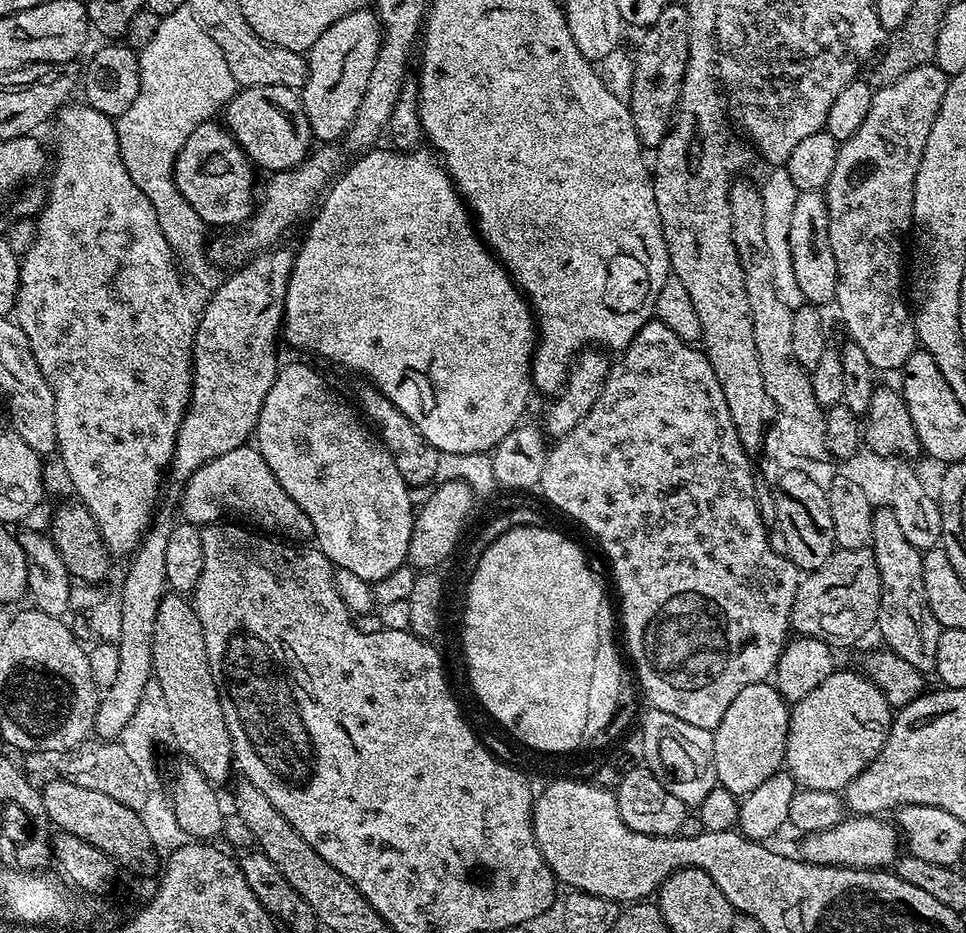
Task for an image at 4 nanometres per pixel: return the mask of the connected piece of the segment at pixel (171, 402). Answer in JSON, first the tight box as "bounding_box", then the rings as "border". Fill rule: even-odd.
{"bounding_box":[14,102,198,558],"border":[[[68,102],[68,103],[66,103],[66,104],[64,104],[64,105],[63,105],[63,107],[61,107],[61,108],[60,108],[60,109],[59,109],[59,111],[57,111],[57,112],[56,112],[56,113],[55,113],[55,116],[54,116],[54,123],[55,123],[55,122],[56,122],[56,125],[54,125],[54,126],[53,126],[53,128],[52,128],[52,140],[53,140],[53,142],[54,142],[54,143],[56,143],[56,161],[54,161],[54,162],[53,162],[53,164],[52,164],[52,161],[51,161],[51,164],[50,164],[50,176],[51,176],[51,172],[52,172],[52,181],[50,181],[50,182],[49,182],[49,184],[48,184],[48,192],[47,192],[47,191],[46,191],[46,199],[45,199],[45,201],[44,201],[44,207],[43,207],[43,208],[41,208],[41,209],[40,209],[40,211],[39,211],[39,213],[38,213],[38,215],[37,215],[37,216],[36,216],[36,217],[35,217],[35,220],[34,220],[34,221],[35,221],[35,240],[34,240],[34,242],[33,242],[33,244],[32,244],[32,245],[31,245],[31,246],[30,246],[30,248],[29,248],[29,249],[28,249],[28,250],[26,250],[26,252],[25,252],[25,253],[24,253],[24,254],[23,254],[23,255],[21,255],[21,256],[20,256],[20,285],[19,285],[19,286],[18,286],[18,294],[17,294],[17,295],[16,295],[16,307],[15,307],[15,309],[14,309],[14,319],[15,319],[15,322],[16,322],[16,324],[17,324],[17,325],[18,325],[18,326],[19,326],[19,327],[20,327],[20,329],[21,329],[21,330],[22,330],[22,334],[26,334],[26,342],[30,342],[30,350],[31,350],[31,351],[32,351],[32,353],[33,353],[33,354],[34,354],[34,362],[38,362],[38,370],[42,370],[42,374],[43,374],[43,375],[44,375],[44,377],[45,377],[45,378],[46,378],[46,382],[50,382],[50,390],[54,390],[54,414],[55,414],[55,415],[56,415],[56,429],[57,429],[57,430],[58,430],[58,438],[57,438],[57,439],[56,439],[56,446],[57,446],[57,449],[58,449],[58,457],[60,457],[60,458],[61,458],[61,459],[62,459],[62,460],[64,460],[64,462],[66,462],[66,467],[67,467],[67,469],[68,469],[68,471],[69,471],[69,472],[70,472],[70,477],[71,477],[71,481],[72,481],[72,482],[73,482],[73,490],[74,490],[74,493],[75,493],[75,495],[76,495],[76,496],[77,496],[77,497],[78,497],[78,500],[79,500],[79,503],[81,503],[81,504],[85,504],[85,505],[86,505],[86,507],[88,507],[88,509],[89,509],[89,510],[90,510],[90,514],[94,514],[94,522],[98,522],[98,530],[99,530],[99,531],[100,531],[100,533],[101,533],[101,534],[102,534],[102,538],[103,538],[103,539],[104,539],[104,545],[106,545],[106,547],[108,547],[108,551],[109,551],[109,553],[111,553],[111,555],[112,555],[112,556],[113,556],[113,557],[116,557],[116,556],[125,556],[125,558],[128,558],[128,557],[131,557],[131,556],[132,556],[132,555],[133,555],[133,553],[135,553],[135,551],[136,551],[136,549],[137,549],[137,548],[139,548],[139,546],[140,546],[140,542],[141,542],[141,540],[143,540],[143,539],[144,539],[144,533],[145,533],[145,532],[147,532],[147,531],[148,531],[148,529],[149,529],[149,528],[151,528],[151,526],[152,526],[152,522],[153,522],[153,519],[154,519],[154,517],[155,517],[155,515],[156,515],[156,513],[157,513],[157,511],[158,511],[158,505],[156,505],[156,499],[158,499],[158,498],[159,498],[159,496],[160,496],[160,483],[162,483],[162,482],[163,482],[163,480],[164,480],[164,476],[165,476],[165,480],[166,480],[166,473],[167,473],[167,472],[168,472],[168,471],[169,471],[169,468],[170,468],[170,465],[171,465],[171,463],[172,463],[172,455],[173,455],[173,454],[174,454],[174,446],[175,446],[175,445],[176,445],[176,439],[177,439],[177,438],[178,438],[178,430],[179,430],[179,429],[180,429],[180,423],[181,423],[181,422],[182,422],[182,420],[183,420],[183,418],[184,418],[184,416],[185,416],[185,415],[186,415],[186,413],[187,413],[187,412],[188,412],[188,400],[189,400],[189,398],[190,398],[190,397],[191,397],[191,396],[192,396],[192,343],[193,343],[193,342],[194,342],[194,338],[195,338],[195,337],[196,337],[196,321],[197,321],[197,319],[198,319],[198,316],[197,316],[197,313],[196,313],[196,312],[195,312],[195,311],[194,311],[194,312],[193,312],[193,313],[192,313],[192,308],[191,308],[191,306],[190,306],[190,305],[188,305],[188,296],[187,296],[187,294],[186,294],[186,293],[184,293],[184,284],[183,284],[183,282],[182,282],[182,281],[180,281],[180,272],[179,272],[179,270],[178,270],[178,269],[176,269],[176,266],[177,266],[177,267],[178,267],[178,264],[177,264],[177,261],[176,261],[176,260],[175,260],[175,259],[174,259],[174,253],[173,253],[173,250],[172,250],[172,248],[171,248],[171,247],[170,247],[170,245],[168,245],[168,242],[167,242],[167,240],[166,240],[166,238],[165,238],[165,237],[164,237],[164,236],[163,236],[163,232],[162,232],[162,227],[161,227],[161,226],[160,226],[160,225],[159,225],[159,222],[158,222],[158,218],[156,218],[156,217],[155,217],[155,210],[154,210],[154,206],[152,206],[152,205],[151,205],[151,204],[150,204],[150,198],[146,198],[146,194],[142,194],[142,190],[141,190],[141,189],[140,189],[140,188],[139,188],[139,186],[138,186],[138,185],[136,185],[136,183],[135,183],[135,182],[134,182],[134,178],[130,178],[130,174],[129,174],[129,173],[128,173],[128,171],[127,171],[127,170],[126,170],[126,166],[125,166],[125,165],[124,165],[124,163],[123,163],[123,162],[122,162],[122,154],[121,154],[121,153],[120,153],[120,147],[119,147],[119,146],[118,146],[118,134],[117,134],[117,133],[116,133],[116,125],[115,125],[115,123],[114,123],[114,120],[113,120],[113,117],[111,117],[111,116],[107,116],[107,115],[106,115],[106,114],[102,114],[102,113],[101,113],[101,112],[99,112],[99,111],[98,111],[98,110],[94,110],[94,109],[93,109],[93,108],[92,108],[92,107],[90,107],[90,105],[89,105],[89,104],[88,104],[88,103],[86,103],[86,102],[79,102],[79,103],[80,103],[80,104],[74,104],[74,102]]]}

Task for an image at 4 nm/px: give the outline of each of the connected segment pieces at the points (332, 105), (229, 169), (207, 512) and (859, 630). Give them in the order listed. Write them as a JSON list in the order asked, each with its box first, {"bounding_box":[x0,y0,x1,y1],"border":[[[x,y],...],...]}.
[{"bounding_box":[302,8,381,141],"border":[[[359,8],[354,14],[346,14],[346,18],[338,18],[307,52],[308,77],[302,99],[304,113],[317,141],[338,141],[336,139],[339,136],[341,139],[354,122],[362,94],[366,94],[366,82],[370,82],[370,70],[374,70],[378,58],[381,35],[380,18],[375,11]]]},{"bounding_box":[172,122,254,230],"border":[[[209,122],[200,124],[198,130],[194,130],[194,134],[190,134],[190,138],[186,138],[186,146],[182,146],[182,150],[176,156],[176,165],[172,171],[172,177],[176,179],[176,185],[178,186],[178,190],[182,192],[182,197],[190,202],[190,206],[198,212],[199,217],[202,218],[208,226],[217,224],[217,226],[220,227],[220,230],[228,230],[233,226],[243,225],[244,221],[250,219],[252,216],[254,211],[254,196],[252,200],[252,172],[254,173],[254,165],[252,161],[249,160],[247,153],[240,148],[240,143],[232,137],[232,133],[228,131],[227,127],[220,122]]]},{"bounding_box":[180,445,315,544],"border":[[[253,445],[236,447],[204,463],[185,481],[183,488],[180,510],[185,523],[203,526],[221,521],[226,514],[246,514],[247,523],[252,522],[251,525],[259,526],[263,531],[279,534],[287,541],[306,544],[315,539],[314,524],[282,488],[260,450]]]},{"bounding_box":[793,547,880,640],"border":[[[871,547],[856,552],[837,550],[818,570],[807,573],[794,594],[793,633],[819,636],[822,640],[860,640],[876,628],[880,609],[880,571]]]}]

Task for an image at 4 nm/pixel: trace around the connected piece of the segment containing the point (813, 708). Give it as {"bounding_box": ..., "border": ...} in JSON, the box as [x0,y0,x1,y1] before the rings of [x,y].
{"bounding_box":[784,670,894,793],"border":[[[833,670],[822,686],[810,690],[806,698],[795,701],[790,708],[784,764],[801,789],[839,793],[862,774],[866,765],[878,758],[892,729],[894,709],[884,697],[883,690],[859,671],[840,671]]]}

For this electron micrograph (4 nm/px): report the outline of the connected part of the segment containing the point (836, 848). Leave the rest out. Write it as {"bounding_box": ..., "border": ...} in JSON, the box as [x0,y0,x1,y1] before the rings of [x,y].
{"bounding_box":[799,816,897,870],"border":[[[848,816],[839,824],[824,831],[805,833],[801,837],[799,857],[809,864],[828,867],[866,868],[882,870],[895,863],[897,827],[880,816]]]}

